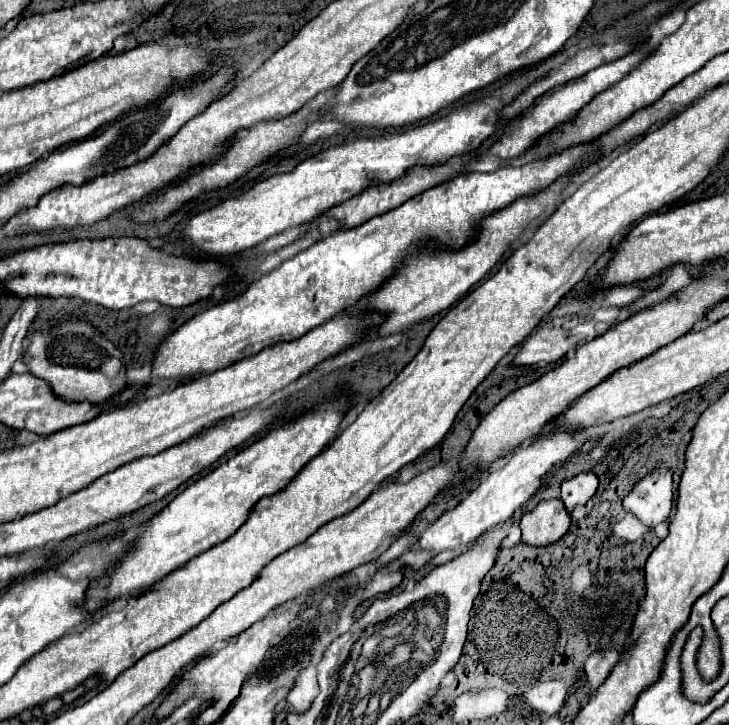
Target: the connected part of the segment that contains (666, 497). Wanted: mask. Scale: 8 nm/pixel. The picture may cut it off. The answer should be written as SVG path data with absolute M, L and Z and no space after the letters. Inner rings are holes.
M660 467L636 483L622 505L648 529L656 529L660 523L670 525L674 515L672 489L672 473Z

